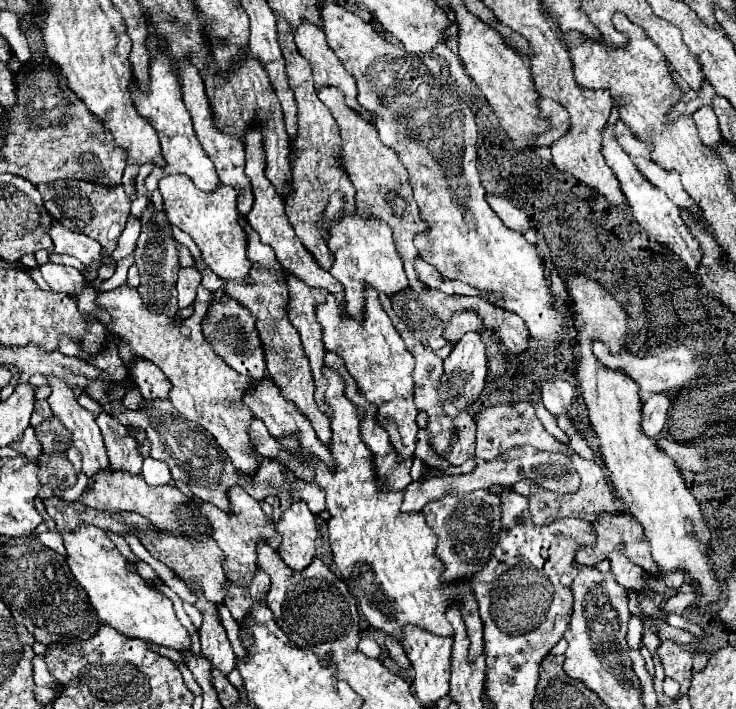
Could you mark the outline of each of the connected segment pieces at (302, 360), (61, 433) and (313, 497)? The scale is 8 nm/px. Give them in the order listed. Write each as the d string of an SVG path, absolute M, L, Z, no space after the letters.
M243 214L239 216L239 224L243 224L243 230L247 234L247 258L251 260L251 272L249 272L247 280L227 280L223 290L233 300L237 298L239 304L243 304L255 316L255 328L259 332L259 340L263 344L263 352L265 352L265 358L267 358L267 372L269 372L271 380L275 380L275 384L281 388L283 396L287 400L291 400L293 404L297 404L297 408L313 422L317 438L323 444L327 444L331 440L329 418L315 404L315 398L313 398L315 384L311 380L309 360L307 360L307 356L303 352L303 346L301 346L297 330L291 326L291 322L287 318L287 310L283 310L283 306L289 300L287 298L287 282L285 282L283 268L277 262L273 248L263 244L259 240L259 236L253 232L253 228L247 226L247 220L245 220Z
M55 418L45 420L41 426L37 426L35 428L35 436L43 444L43 452L45 454L67 452L71 448L71 434Z
M297 480L297 488L299 488L299 500L305 500L307 506L311 508L311 512L317 516L319 512L325 510L325 496L323 496L323 490L319 490L317 486L313 484L307 484L303 480Z

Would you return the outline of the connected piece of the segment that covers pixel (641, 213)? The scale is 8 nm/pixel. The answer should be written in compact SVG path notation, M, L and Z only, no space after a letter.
M613 106L611 108L611 116L607 118L607 126L601 128L601 136L603 136L603 156L605 156L605 162L613 168L617 180L621 182L621 190L623 194L627 196L627 202L629 202L629 208L633 212L633 218L639 222L639 226L659 244L667 246L669 250L673 250L685 264L691 272L697 272L699 268L699 260L701 260L701 252L699 252L699 244L695 242L695 238L687 232L687 226L683 224L681 216L679 216L679 208L667 198L667 194L663 190L659 190L657 186L651 186L651 182L635 168L633 160L629 158L627 152L623 152L623 148L619 148L619 142L615 140L613 136L613 128L615 124L619 122L619 106Z

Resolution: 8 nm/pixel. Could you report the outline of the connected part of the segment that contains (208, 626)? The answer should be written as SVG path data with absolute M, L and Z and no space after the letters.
M185 584L185 586L197 596L195 608L203 614L203 624L199 630L201 652L211 660L211 668L217 668L223 674L227 674L229 670L235 668L235 654L233 654L231 642L227 638L227 632L221 624L219 610L209 600L203 600L203 592L199 592L195 588L195 584L193 586Z

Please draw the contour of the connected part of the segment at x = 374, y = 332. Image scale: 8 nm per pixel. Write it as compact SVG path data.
M375 288L365 290L365 308L361 320L351 318L331 294L323 304L315 308L315 316L323 328L325 348L337 352L345 360L345 368L355 378L359 390L365 392L369 402L379 406L379 422L389 432L393 448L401 454L403 460L413 458L419 430L415 422L417 408L413 404L413 378L411 378L415 360L407 352L389 316L383 312Z

